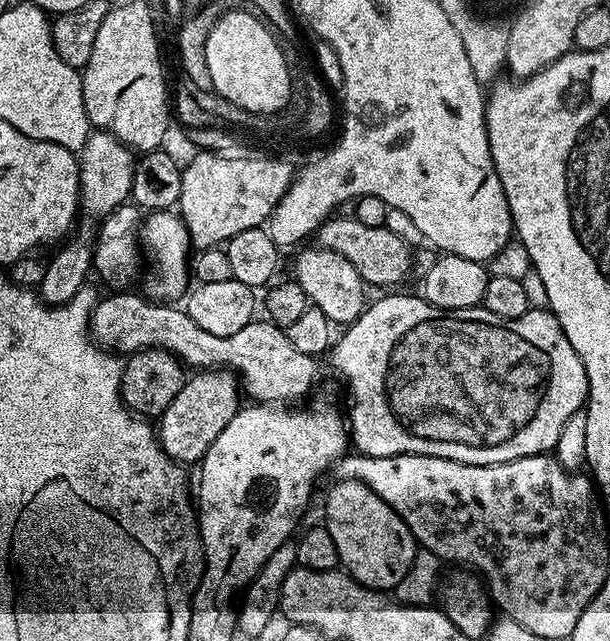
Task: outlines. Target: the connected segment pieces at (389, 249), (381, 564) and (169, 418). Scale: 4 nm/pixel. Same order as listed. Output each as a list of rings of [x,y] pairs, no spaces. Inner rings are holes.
[[[351,215],[329,218],[321,224],[318,231],[319,247],[329,248],[342,258],[346,258],[358,270],[365,285],[377,284],[380,290],[388,290],[391,284],[400,284],[408,276],[412,268],[413,249],[407,242],[403,241],[397,234],[394,234],[386,227],[362,226]],[[337,219],[337,220],[336,220]]]
[[[339,480],[333,485],[326,500],[324,527],[330,530],[334,546],[338,546],[343,571],[357,584],[362,584],[366,588],[394,590],[416,563],[418,545],[416,539],[412,537],[412,531],[406,526],[402,517],[365,483],[358,480]]]
[[[211,367],[189,375],[174,402],[158,417],[158,435],[164,453],[181,466],[195,465],[203,460],[210,442],[226,430],[226,422],[242,407],[242,385],[235,372],[226,368]]]

